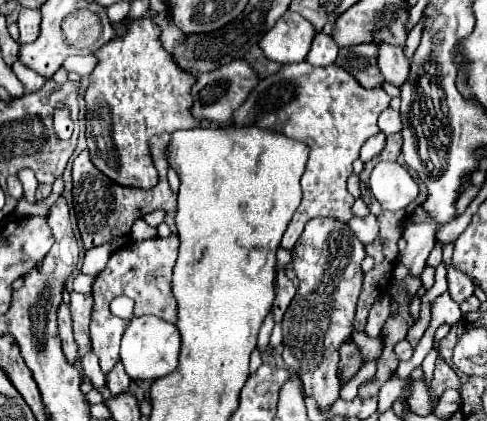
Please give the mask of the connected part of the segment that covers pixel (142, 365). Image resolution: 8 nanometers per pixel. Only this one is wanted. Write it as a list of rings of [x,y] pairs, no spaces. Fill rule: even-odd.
[[[143,315],[143,317],[133,317],[123,341],[121,341],[121,363],[127,371],[127,375],[137,381],[137,379],[149,379],[155,381],[167,373],[171,373],[177,367],[177,359],[179,359],[179,331],[153,315]]]

